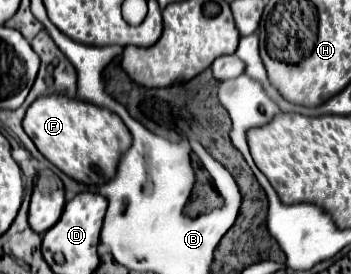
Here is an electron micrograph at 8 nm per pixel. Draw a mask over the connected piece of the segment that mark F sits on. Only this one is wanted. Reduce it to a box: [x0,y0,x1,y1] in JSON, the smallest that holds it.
[22,95,130,185]

